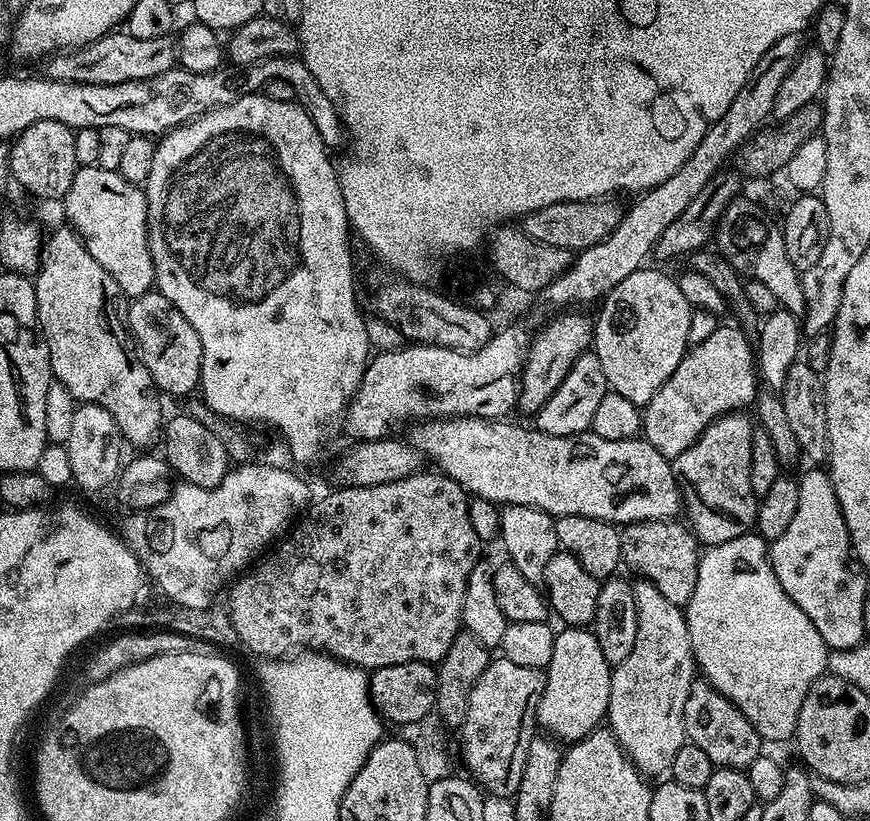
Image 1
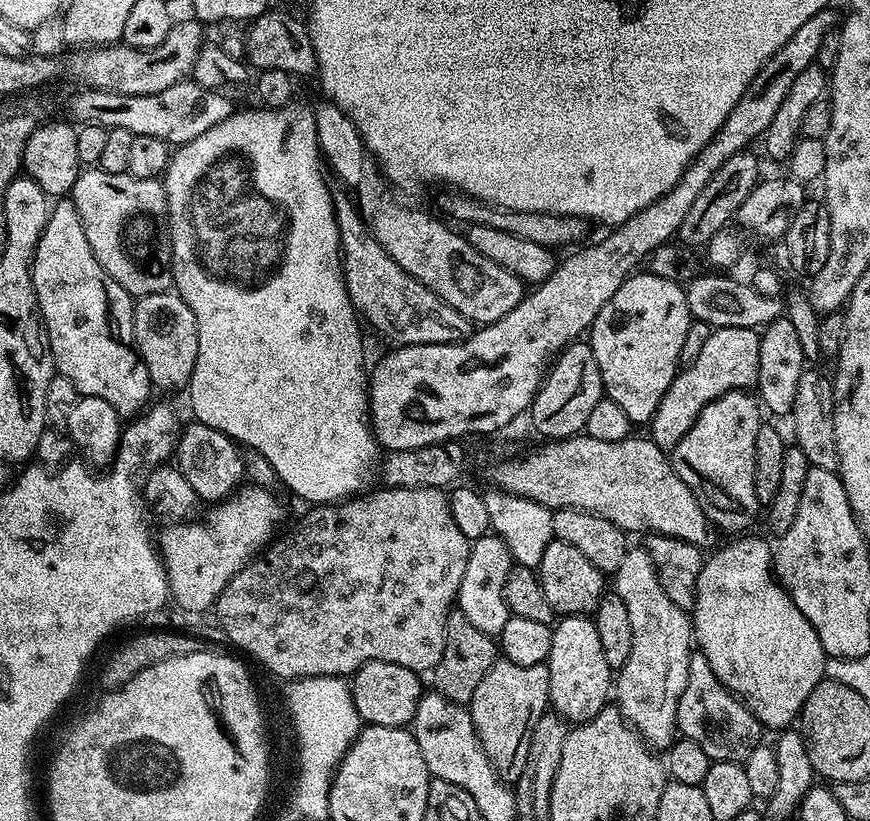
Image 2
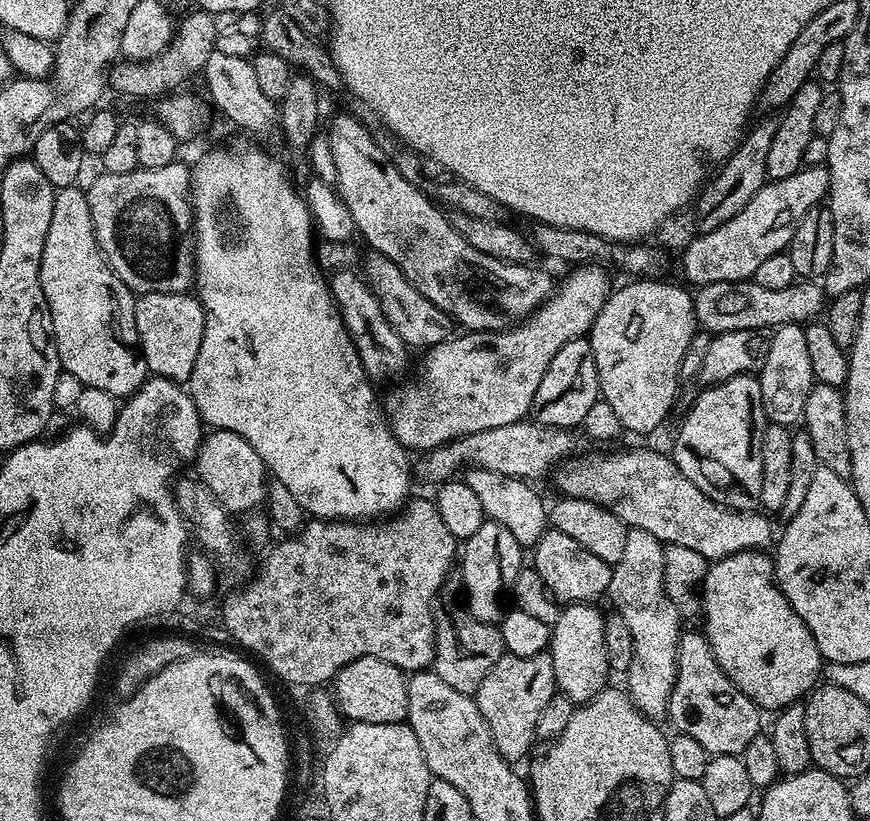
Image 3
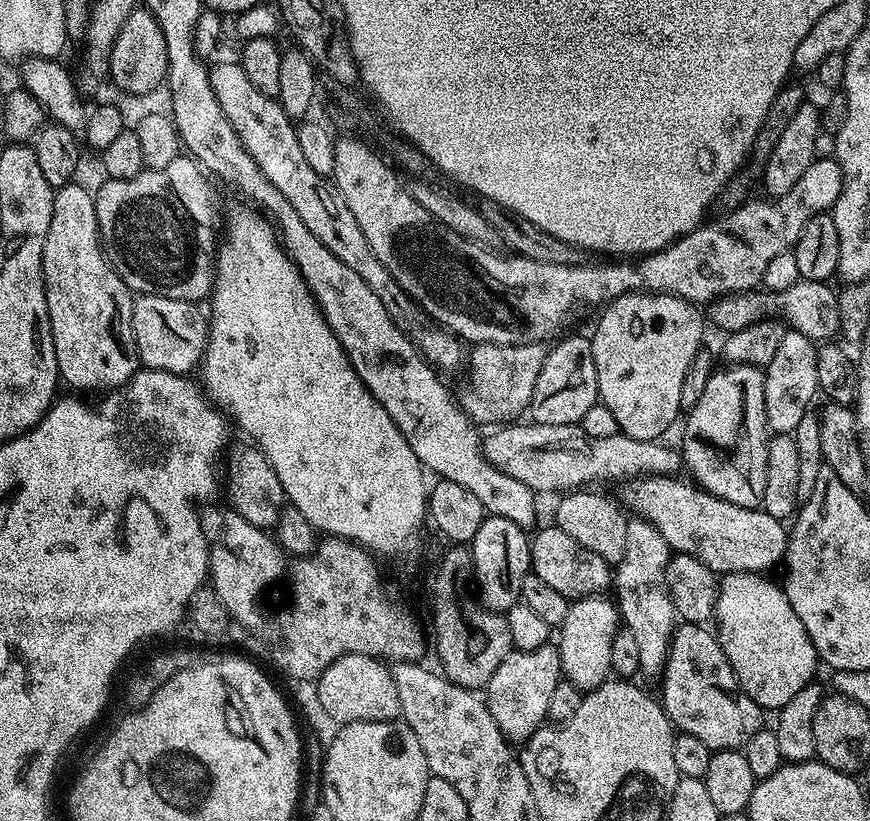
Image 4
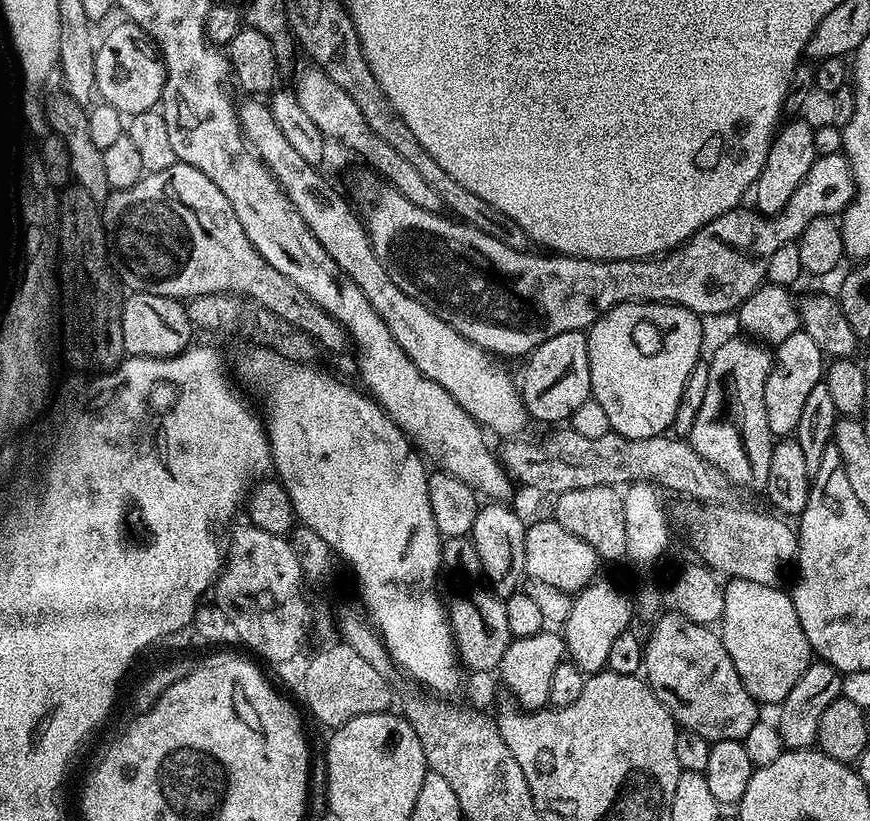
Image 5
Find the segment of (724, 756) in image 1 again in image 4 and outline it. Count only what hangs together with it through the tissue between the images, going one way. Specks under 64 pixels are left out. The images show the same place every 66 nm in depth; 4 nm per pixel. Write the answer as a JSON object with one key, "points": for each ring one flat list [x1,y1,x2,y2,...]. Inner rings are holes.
{"points":[[681,623,668,643,668,660,662,669,662,703,677,733,694,734,713,750,743,749,756,731,762,728,762,709,742,690,715,631,703,624]]}

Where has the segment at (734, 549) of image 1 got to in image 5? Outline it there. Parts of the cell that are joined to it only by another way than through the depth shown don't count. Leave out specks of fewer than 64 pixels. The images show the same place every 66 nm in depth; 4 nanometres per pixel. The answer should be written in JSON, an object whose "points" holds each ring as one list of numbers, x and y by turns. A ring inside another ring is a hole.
{"points":[[729,579,724,584,724,617,718,621,718,631,738,678,761,705,779,706,814,660,810,642,802,634,802,622,798,622,798,610,794,610,791,595,782,589,749,580]]}

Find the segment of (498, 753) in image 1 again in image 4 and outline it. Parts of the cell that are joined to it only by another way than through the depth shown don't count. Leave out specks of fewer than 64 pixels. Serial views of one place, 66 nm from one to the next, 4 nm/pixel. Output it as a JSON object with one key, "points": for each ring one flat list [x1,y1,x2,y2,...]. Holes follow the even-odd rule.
{"points":[[555,643,543,644,536,650,513,650,502,658,502,666,494,670,486,686,486,703,504,737,510,742,523,742,535,734,548,720,550,694,561,678,560,649]]}

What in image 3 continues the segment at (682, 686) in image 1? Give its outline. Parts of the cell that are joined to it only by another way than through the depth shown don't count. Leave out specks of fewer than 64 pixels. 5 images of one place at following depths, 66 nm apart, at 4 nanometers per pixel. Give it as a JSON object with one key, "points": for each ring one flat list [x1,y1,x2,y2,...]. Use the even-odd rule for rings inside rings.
{"points":[[628,528,626,547,622,558,612,569,607,599,612,599,615,611,626,618,630,634,634,634,634,658,626,673,626,691,634,706,644,715,660,718,668,711,668,699,676,681,676,659,678,642,682,635,680,611,670,602,664,585,664,549,654,534,646,530]]}

